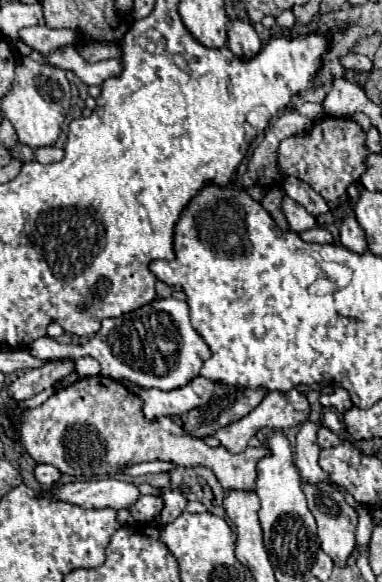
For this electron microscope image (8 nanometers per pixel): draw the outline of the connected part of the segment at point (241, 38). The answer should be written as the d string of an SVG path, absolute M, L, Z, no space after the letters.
M232 21L228 29L228 49L238 57L238 59L252 59L260 53L262 43L258 39L258 33L250 23L242 21Z

